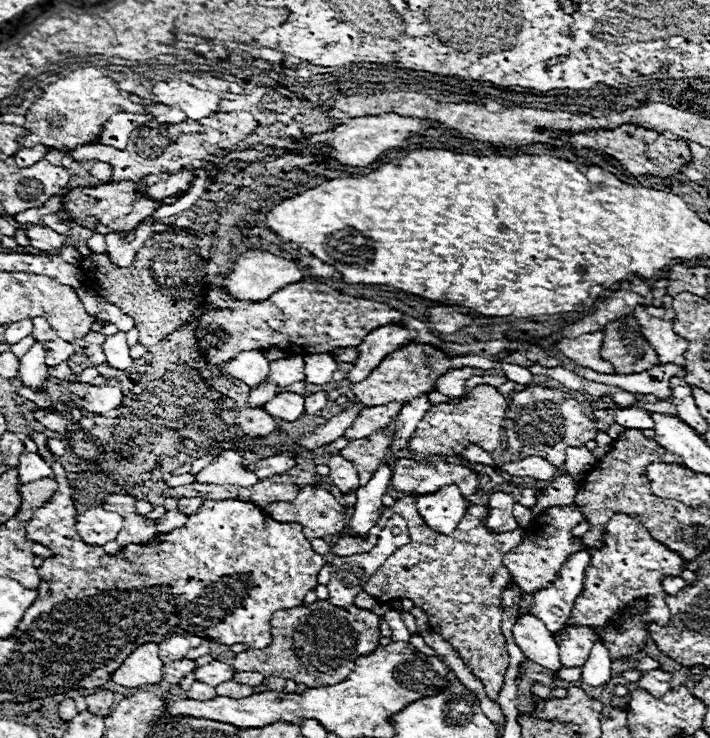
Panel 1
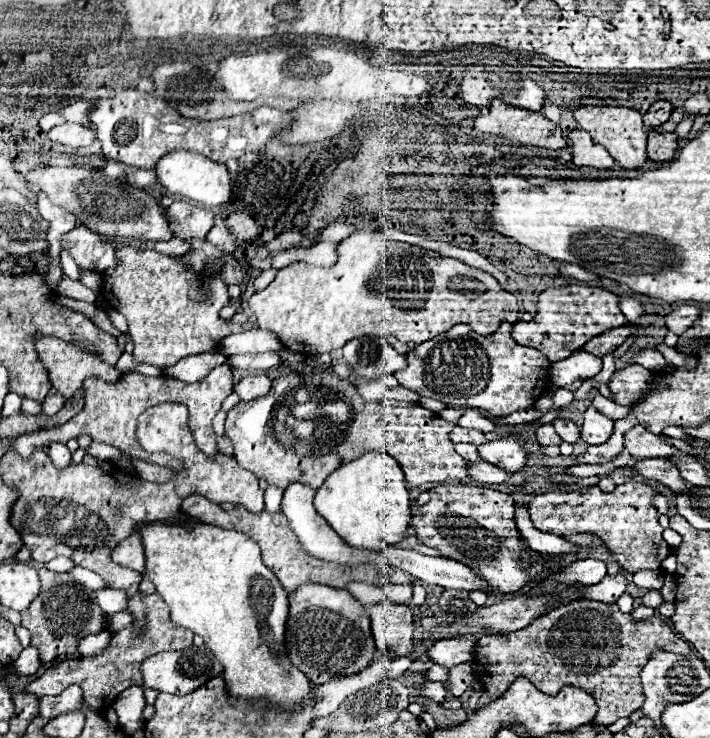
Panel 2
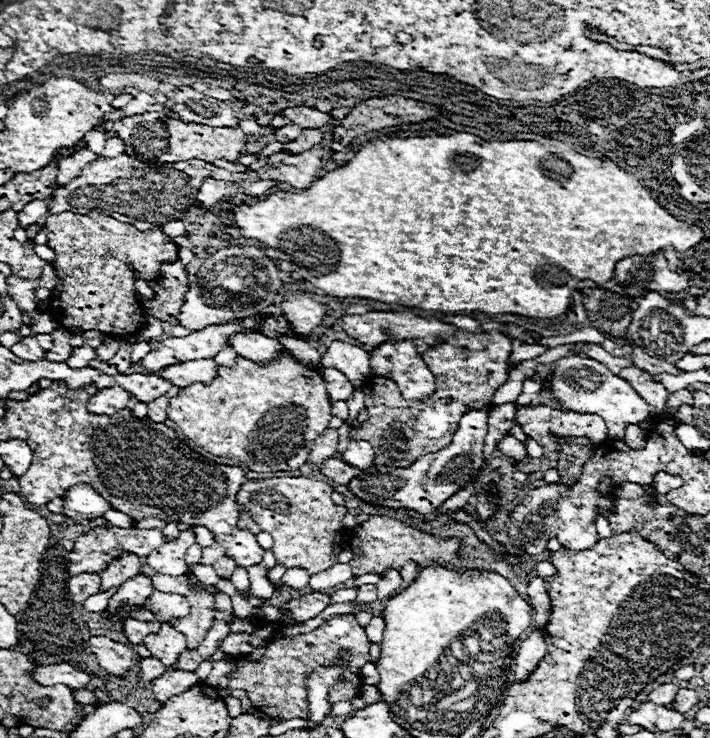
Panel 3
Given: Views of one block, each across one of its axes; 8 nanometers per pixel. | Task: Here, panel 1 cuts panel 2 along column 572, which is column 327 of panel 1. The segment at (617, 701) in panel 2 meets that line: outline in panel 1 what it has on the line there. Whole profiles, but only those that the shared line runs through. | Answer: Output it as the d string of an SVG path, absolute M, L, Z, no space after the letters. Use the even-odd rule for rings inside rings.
M316 600L308 606L278 610L272 616L272 644L262 650L244 650L236 654L232 666L236 672L260 672L264 678L280 676L306 688L320 688L342 682L354 668L354 660L372 654L380 644L380 616L362 608L334 608L328 600Z

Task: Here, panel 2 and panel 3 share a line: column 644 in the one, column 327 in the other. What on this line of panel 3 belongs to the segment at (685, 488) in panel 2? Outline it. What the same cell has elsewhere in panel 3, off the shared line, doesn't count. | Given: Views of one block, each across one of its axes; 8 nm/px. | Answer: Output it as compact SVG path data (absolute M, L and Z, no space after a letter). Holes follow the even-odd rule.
M330 458L330 460L322 462L322 464L320 464L320 472L322 472L324 476L328 476L332 482L342 484L342 486L346 486L352 478L356 478L356 476L360 474L358 468L352 468L352 466L348 466L346 462L336 460L336 458Z

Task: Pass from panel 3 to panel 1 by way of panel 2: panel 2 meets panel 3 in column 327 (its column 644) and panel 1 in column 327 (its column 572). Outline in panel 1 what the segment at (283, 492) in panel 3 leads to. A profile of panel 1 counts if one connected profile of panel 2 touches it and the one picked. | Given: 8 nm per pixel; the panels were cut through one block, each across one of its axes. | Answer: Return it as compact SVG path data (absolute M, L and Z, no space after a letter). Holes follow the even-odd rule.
M302 486L294 500L290 500L290 502L272 502L264 510L276 522L298 522L298 524L302 524L302 530L306 532L308 540L324 538L326 534L340 534L346 526L344 506L322 486Z

